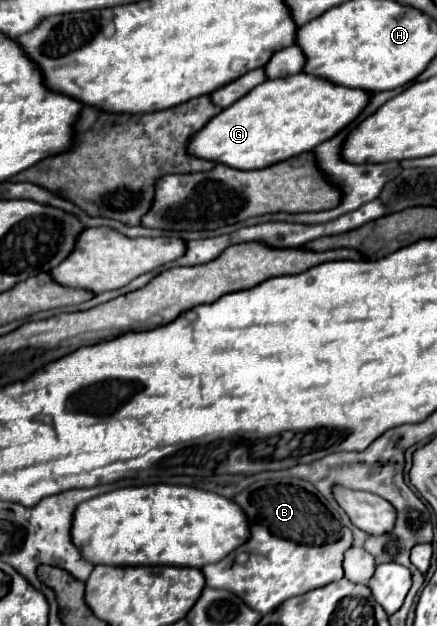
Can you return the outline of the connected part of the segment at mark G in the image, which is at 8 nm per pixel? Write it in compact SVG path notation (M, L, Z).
M306 72L266 80L266 84L260 84L248 96L214 116L192 136L188 150L198 158L226 162L238 170L266 168L278 160L298 156L298 152L310 152L336 136L336 132L344 130L362 114L370 98L360 88L338 88L338 84L326 84L318 76L306 76Z

